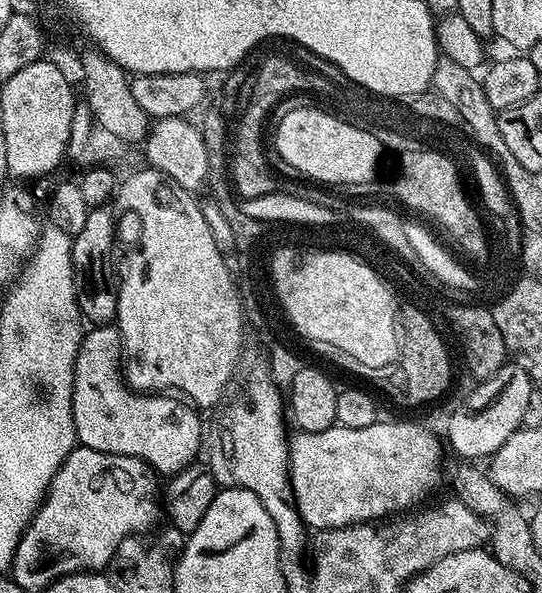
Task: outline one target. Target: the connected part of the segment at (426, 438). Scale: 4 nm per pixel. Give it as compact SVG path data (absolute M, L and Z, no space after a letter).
M379 421L368 425L368 429L335 425L320 433L298 431L295 436L295 439L293 436L289 440L290 484L294 487L294 504L298 506L302 522L315 532L397 516L421 504L421 499L444 479L443 440L439 436L438 440L428 428L418 423Z

